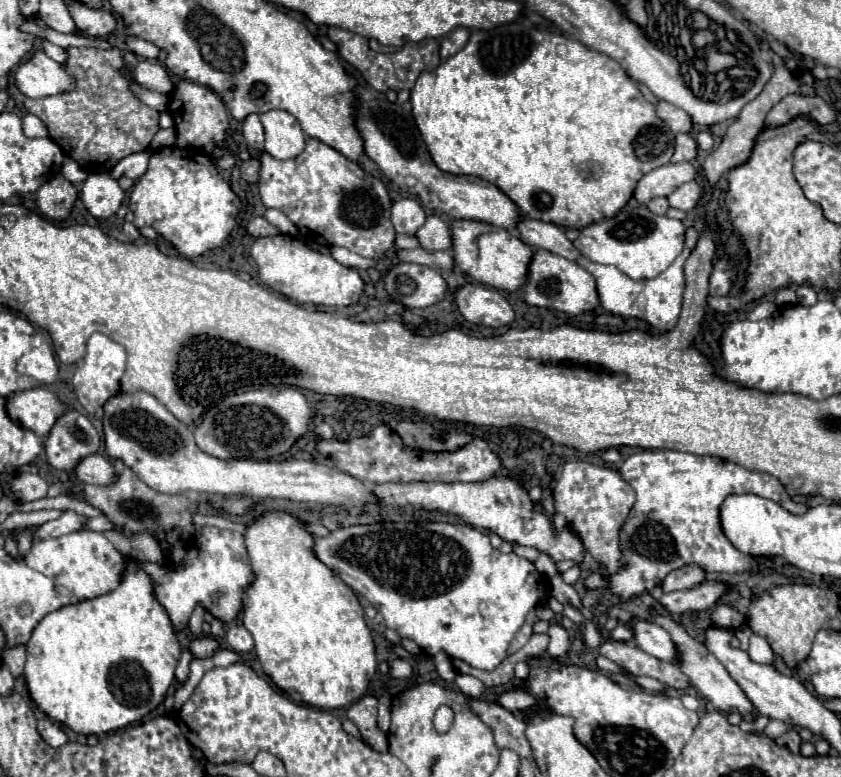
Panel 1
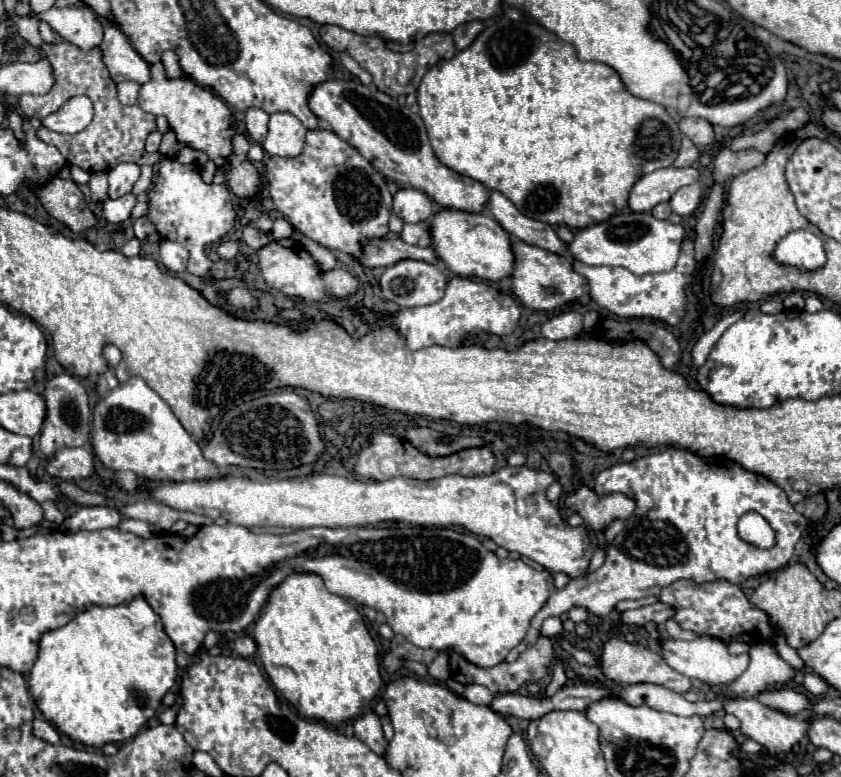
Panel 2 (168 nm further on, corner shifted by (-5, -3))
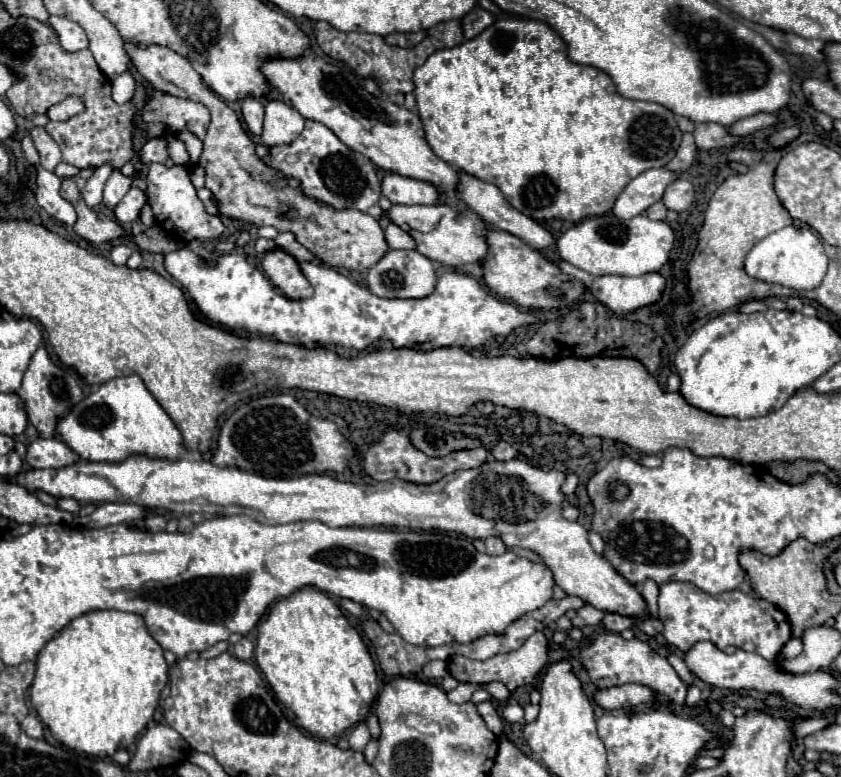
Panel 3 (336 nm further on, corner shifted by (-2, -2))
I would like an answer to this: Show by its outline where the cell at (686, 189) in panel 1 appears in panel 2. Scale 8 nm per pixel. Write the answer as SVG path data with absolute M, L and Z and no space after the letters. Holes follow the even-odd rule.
M699 183L695 185L687 185L687 187L681 187L669 201L671 209L679 215L691 215L701 203L701 187Z

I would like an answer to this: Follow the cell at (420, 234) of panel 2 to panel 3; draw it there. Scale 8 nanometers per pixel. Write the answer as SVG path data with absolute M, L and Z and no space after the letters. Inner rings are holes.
M388 224L384 230L384 236L386 236L386 242L390 248L410 248L410 250L416 248L410 234L402 232L402 228L398 228L396 224Z

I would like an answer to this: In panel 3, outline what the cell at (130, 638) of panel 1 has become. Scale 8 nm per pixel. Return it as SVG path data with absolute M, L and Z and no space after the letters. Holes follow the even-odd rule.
M92 610L92 612L86 612L78 618L74 618L58 636L54 636L44 648L42 652L38 654L38 660L36 660L36 676L34 676L34 682L30 686L30 702L34 706L34 710L38 712L40 720L48 726L48 730L52 732L52 736L64 744L66 748L72 748L76 752L82 752L82 754L88 754L88 756L96 756L96 758L110 758L116 750L124 750L128 746L132 746L136 742L136 738L140 736L140 732L146 728L146 724L152 720L154 716L154 710L158 706L158 700L160 700L160 692L162 688L166 686L168 682L168 666L166 666L166 660L162 656L162 648L160 644L148 634L146 630L146 624L142 620L142 616L138 614L132 614L132 612L120 612L120 610Z

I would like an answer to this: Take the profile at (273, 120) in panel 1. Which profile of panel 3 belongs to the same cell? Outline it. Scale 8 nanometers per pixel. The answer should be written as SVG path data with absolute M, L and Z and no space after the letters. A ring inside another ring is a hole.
M268 100L266 102L266 116L264 116L264 132L262 140L266 146L290 144L300 136L304 130L304 118L298 110L288 106L282 100Z

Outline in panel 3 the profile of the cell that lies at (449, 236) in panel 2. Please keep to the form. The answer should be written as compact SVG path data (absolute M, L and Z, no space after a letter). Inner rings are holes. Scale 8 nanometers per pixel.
M392 204L392 208L384 216L396 226L400 226L404 232L408 232L416 242L416 250L430 260L438 260L448 266L462 266L470 262L482 262L486 256L486 242L484 242L486 226L480 220L480 216L474 214L472 210L464 210L458 214L444 204L436 206Z

